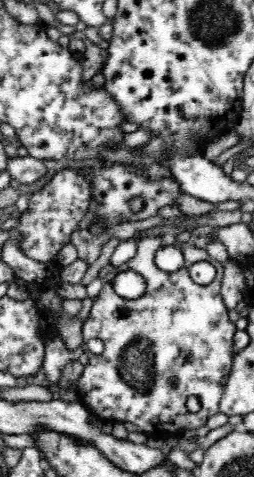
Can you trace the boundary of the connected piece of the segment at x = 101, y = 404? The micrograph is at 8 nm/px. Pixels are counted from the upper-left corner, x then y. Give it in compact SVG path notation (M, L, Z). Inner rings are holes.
M167 232L162 238L144 237L138 242L138 252L135 256L120 266L102 268L99 279L103 283L99 294L92 299L92 309L88 318L82 324L82 354L87 356L86 365L81 365L81 372L76 382L80 401L94 414L100 422L109 426L121 421L132 422L141 432L156 440L167 441L181 437L188 428L199 428L206 424L209 416L218 413L228 377L231 374L232 358L234 358L234 342L232 336L236 326L228 322L229 311L220 296L221 282L224 272L222 261L212 258L206 250L195 248L191 242L183 244L177 240L174 232ZM162 246L178 248L184 257L184 266L176 272L166 272L158 268L155 254ZM206 260L213 264L216 274L206 285L194 283L188 273L188 268L195 262ZM134 270L141 274L147 282L146 292L140 297L126 300L118 295L112 287L112 280L118 272ZM88 340L102 340L104 350L101 354L93 354L85 348ZM196 396L201 408L198 412L190 412L186 400Z

